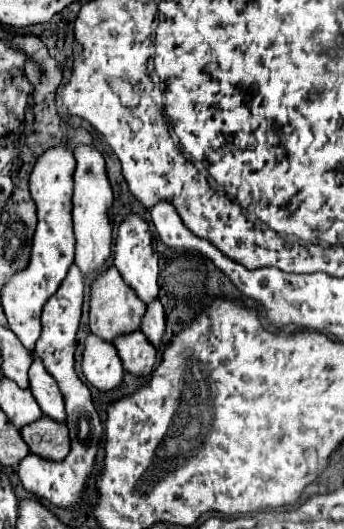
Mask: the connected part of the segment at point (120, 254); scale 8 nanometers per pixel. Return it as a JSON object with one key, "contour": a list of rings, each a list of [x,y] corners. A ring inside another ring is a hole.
{"contour":[[[129,213],[117,231],[117,239],[115,239],[115,267],[121,271],[125,283],[139,295],[139,299],[143,303],[151,303],[157,293],[159,293],[159,285],[157,285],[157,277],[159,277],[159,263],[157,263],[157,251],[155,251],[155,237],[147,225],[147,221],[137,215],[137,213]]]}

